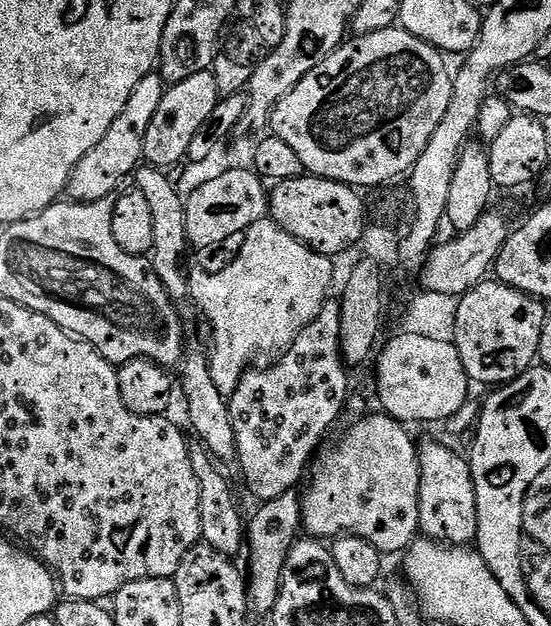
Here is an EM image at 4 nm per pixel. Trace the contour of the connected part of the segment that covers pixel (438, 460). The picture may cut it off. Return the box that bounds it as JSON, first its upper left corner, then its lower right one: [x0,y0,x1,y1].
[417,442,477,547]

